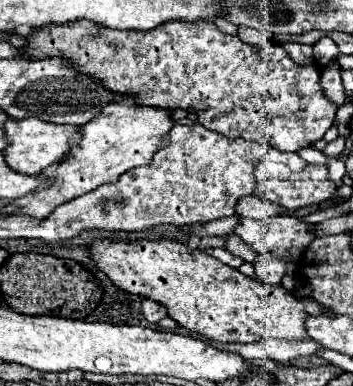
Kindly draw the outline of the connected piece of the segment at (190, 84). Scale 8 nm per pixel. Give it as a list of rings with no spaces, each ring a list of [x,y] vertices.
[[[81,19],[81,21],[73,21],[73,23],[65,23],[65,25],[47,25],[47,27],[41,27],[41,29],[33,31],[29,35],[29,45],[23,51],[25,51],[25,57],[45,59],[45,57],[59,55],[59,57],[71,59],[79,71],[83,71],[85,75],[93,75],[95,79],[99,79],[113,93],[119,91],[119,93],[125,93],[125,95],[129,95],[129,93],[131,95],[137,95],[137,103],[141,103],[141,105],[151,105],[151,107],[161,107],[161,109],[171,109],[171,111],[177,109],[177,107],[183,107],[183,109],[189,109],[189,111],[193,109],[199,115],[199,121],[203,123],[203,127],[209,127],[209,129],[213,129],[217,133],[225,133],[231,139],[239,139],[241,137],[241,139],[249,139],[249,141],[257,141],[257,143],[265,141],[265,143],[269,143],[271,147],[275,147],[279,151],[297,151],[301,147],[307,147],[307,145],[315,143],[317,139],[323,139],[325,131],[333,125],[335,113],[337,113],[337,105],[333,105],[331,101],[327,101],[327,97],[321,91],[319,71],[317,71],[315,65],[305,65],[303,67],[303,65],[293,63],[291,57],[285,53],[285,49],[279,43],[271,43],[267,47],[247,45],[239,37],[221,33],[211,21],[197,21],[197,23],[167,21],[163,25],[157,25],[155,29],[149,29],[149,31],[119,31],[119,29],[109,29],[109,27],[97,25],[93,21]]]

